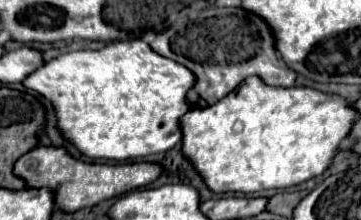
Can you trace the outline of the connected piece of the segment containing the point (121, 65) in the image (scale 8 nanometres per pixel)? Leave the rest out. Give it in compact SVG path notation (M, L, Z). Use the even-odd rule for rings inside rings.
M127 39L99 51L59 55L31 73L23 85L53 103L57 129L81 155L127 161L169 151L181 141L179 119L189 111L185 91L193 87L193 73L157 55L145 41Z

